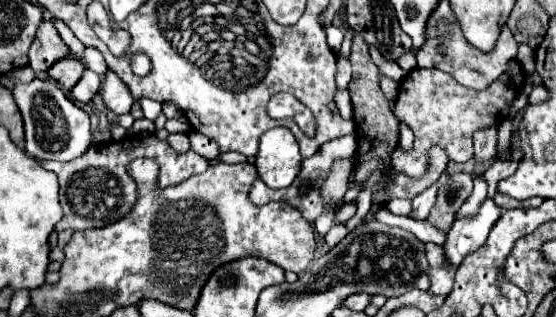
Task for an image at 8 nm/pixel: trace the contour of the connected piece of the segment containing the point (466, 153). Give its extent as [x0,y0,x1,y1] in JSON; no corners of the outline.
[391,60,525,178]

